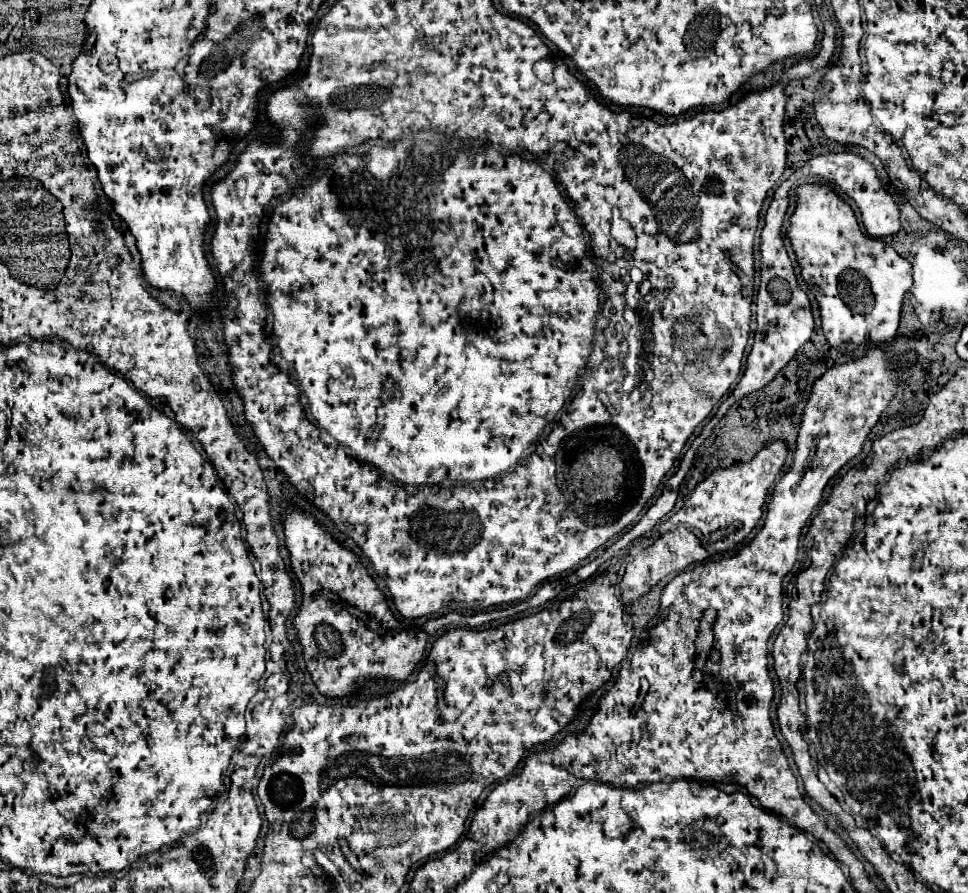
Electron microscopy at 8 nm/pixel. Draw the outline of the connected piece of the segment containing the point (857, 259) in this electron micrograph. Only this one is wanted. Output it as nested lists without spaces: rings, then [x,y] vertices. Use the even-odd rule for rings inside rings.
[[[800,185],[796,189],[798,205],[790,219],[788,237],[800,265],[802,279],[816,297],[822,315],[822,331],[832,348],[843,353],[852,353],[863,343],[886,343],[892,345],[898,335],[902,299],[912,287],[912,269],[890,245],[880,239],[866,237],[856,221],[856,215],[848,203],[844,203],[826,185]]]

